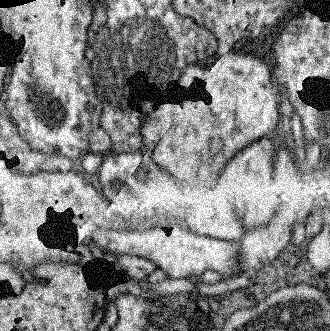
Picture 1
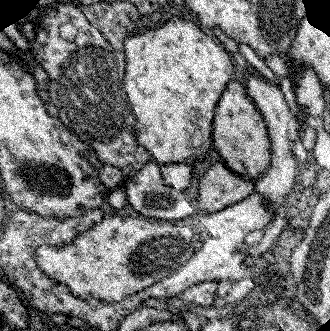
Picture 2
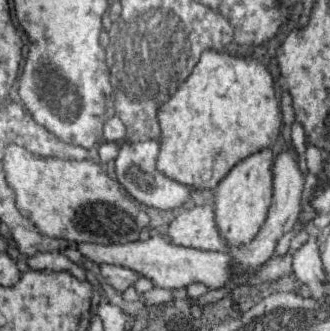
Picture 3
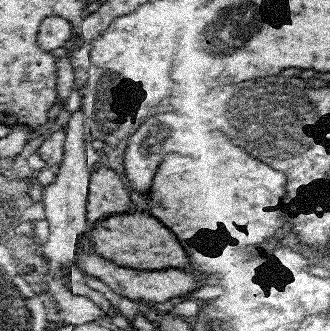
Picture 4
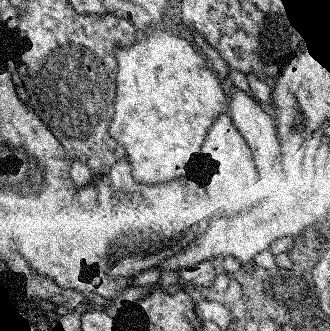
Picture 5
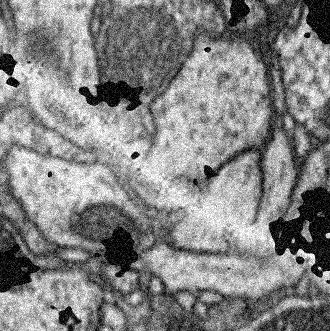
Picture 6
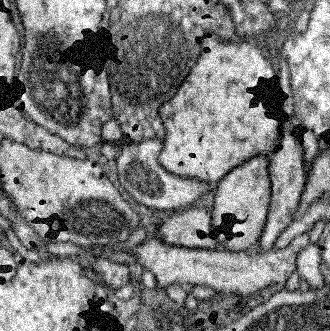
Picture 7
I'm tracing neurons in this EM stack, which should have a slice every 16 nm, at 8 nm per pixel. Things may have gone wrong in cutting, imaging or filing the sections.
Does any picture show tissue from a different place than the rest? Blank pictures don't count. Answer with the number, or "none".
none

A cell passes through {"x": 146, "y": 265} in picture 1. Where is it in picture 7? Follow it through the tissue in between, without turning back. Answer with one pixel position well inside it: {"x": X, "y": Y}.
{"x": 114, "y": 275}

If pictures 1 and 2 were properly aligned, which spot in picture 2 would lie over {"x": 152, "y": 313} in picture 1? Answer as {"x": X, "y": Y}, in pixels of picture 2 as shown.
{"x": 241, "y": 322}

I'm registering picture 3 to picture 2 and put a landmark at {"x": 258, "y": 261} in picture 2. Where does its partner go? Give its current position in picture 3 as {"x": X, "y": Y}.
{"x": 186, "y": 310}

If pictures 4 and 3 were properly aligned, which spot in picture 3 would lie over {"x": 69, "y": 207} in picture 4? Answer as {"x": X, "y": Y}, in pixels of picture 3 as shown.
{"x": 176, "y": 262}

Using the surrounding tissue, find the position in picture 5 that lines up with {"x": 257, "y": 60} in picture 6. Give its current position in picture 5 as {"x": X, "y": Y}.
{"x": 177, "y": 39}

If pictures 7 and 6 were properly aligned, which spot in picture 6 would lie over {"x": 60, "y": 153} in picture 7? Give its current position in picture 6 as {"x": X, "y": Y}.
{"x": 69, "y": 158}

